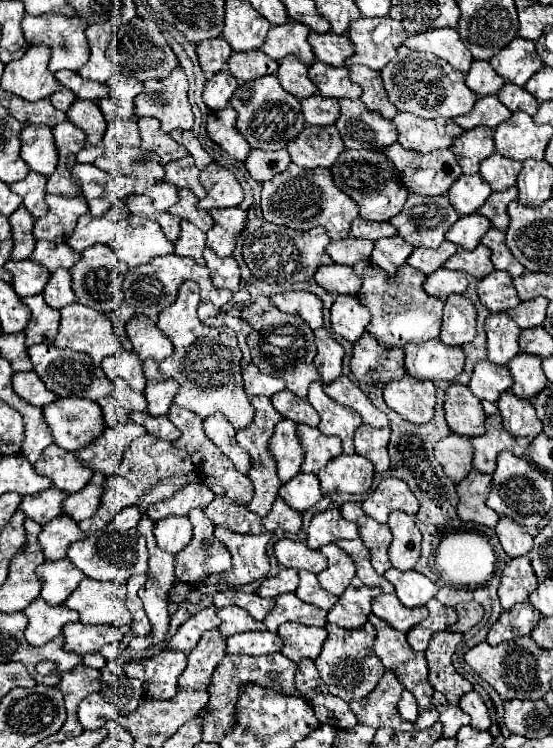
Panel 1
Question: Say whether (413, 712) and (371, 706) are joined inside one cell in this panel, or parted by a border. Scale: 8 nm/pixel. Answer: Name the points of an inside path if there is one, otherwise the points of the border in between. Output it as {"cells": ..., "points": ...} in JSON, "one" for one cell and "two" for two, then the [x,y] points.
{"cells":"two","points":[[404,689],[397,707],[399,709],[399,712],[401,713],[401,716],[405,720],[415,723]]}

